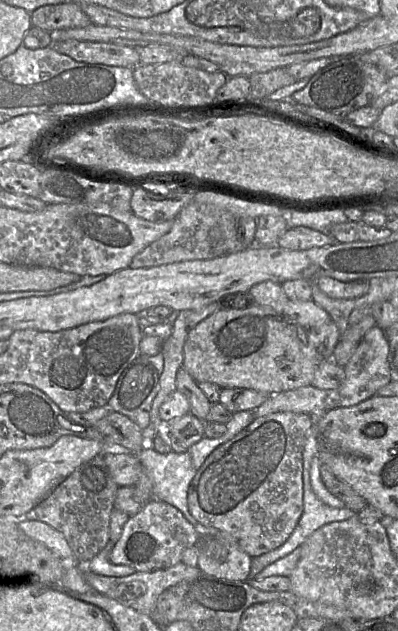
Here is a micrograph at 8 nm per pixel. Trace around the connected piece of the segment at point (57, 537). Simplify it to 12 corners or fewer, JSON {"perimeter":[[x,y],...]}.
{"perimeter":[[20,519],[28,537],[44,544],[64,562],[77,566],[61,532],[35,520]]}

